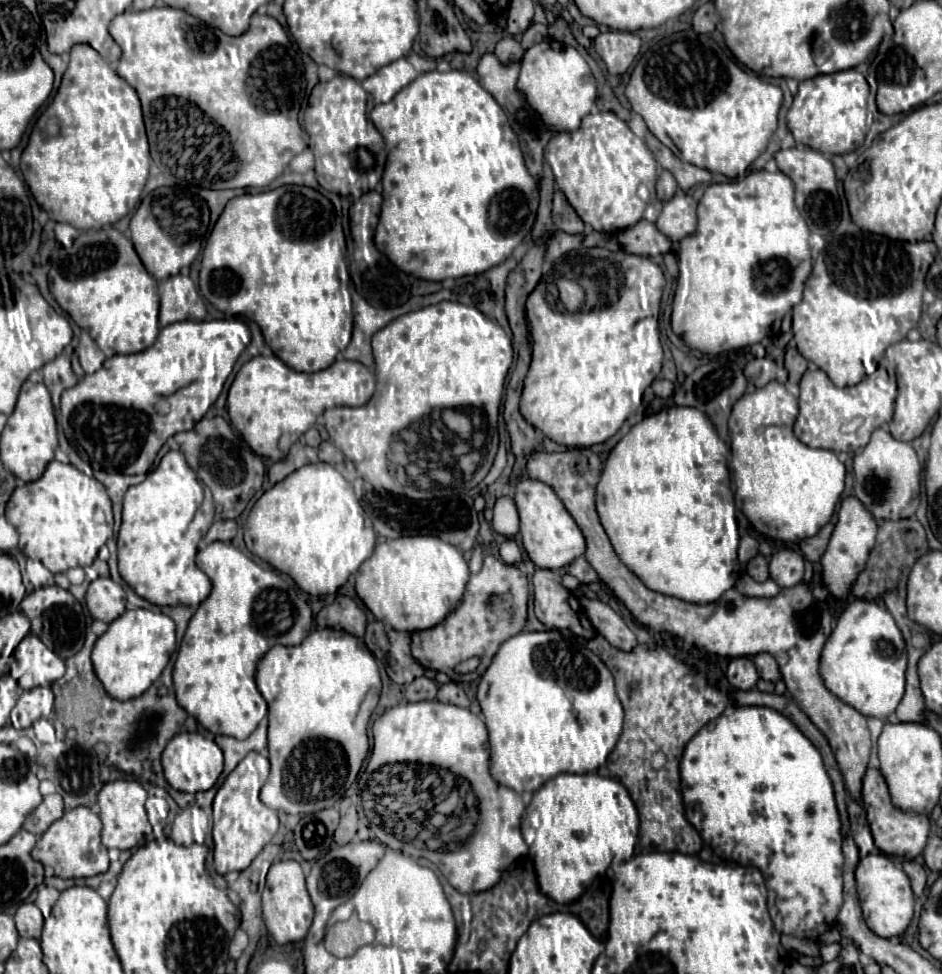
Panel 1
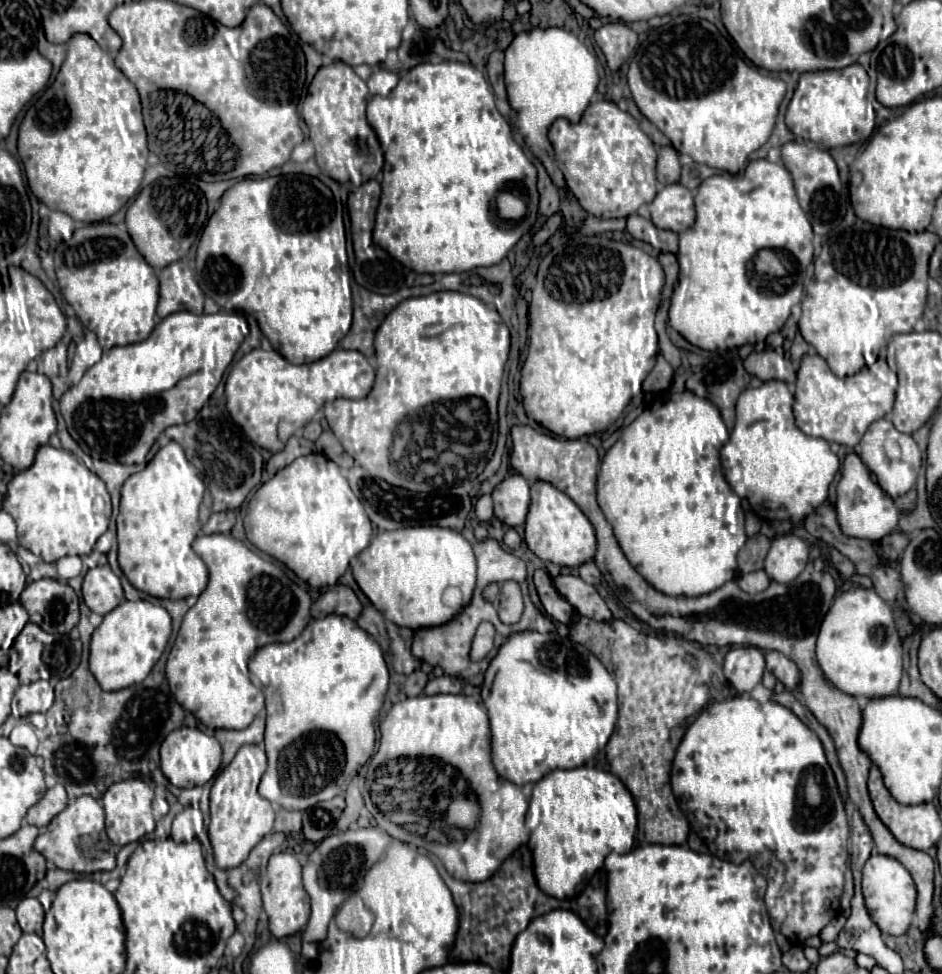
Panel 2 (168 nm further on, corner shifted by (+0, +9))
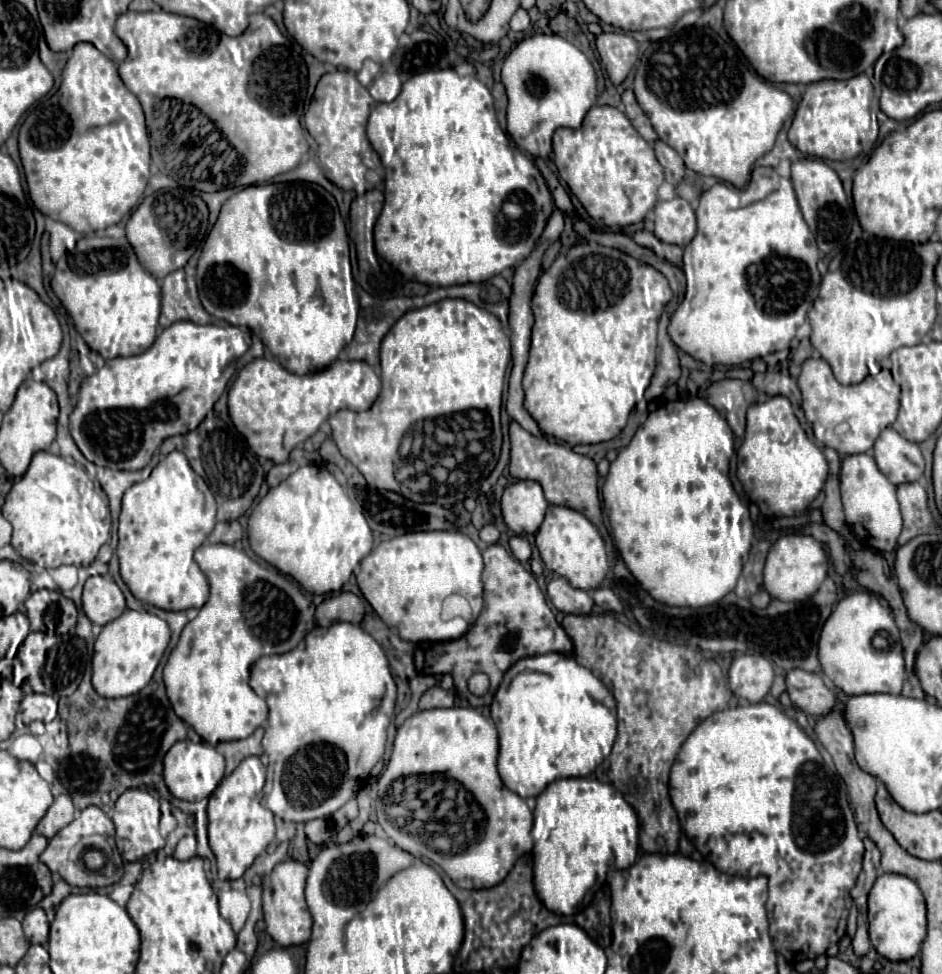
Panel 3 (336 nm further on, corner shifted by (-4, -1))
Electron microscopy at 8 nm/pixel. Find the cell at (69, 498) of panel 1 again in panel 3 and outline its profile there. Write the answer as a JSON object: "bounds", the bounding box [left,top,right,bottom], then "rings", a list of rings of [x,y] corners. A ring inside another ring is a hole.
{"bounds":[3,452,111,568],"rings":[[[37,452],[19,482],[13,484],[9,496],[3,504],[3,516],[13,526],[11,546],[29,562],[39,562],[43,558],[43,566],[57,568],[61,564],[73,566],[87,566],[95,560],[99,548],[109,540],[111,530],[111,516],[109,516],[109,502],[101,488],[95,488],[91,478],[87,476],[85,468],[67,462],[63,456],[55,456],[49,452]]]}

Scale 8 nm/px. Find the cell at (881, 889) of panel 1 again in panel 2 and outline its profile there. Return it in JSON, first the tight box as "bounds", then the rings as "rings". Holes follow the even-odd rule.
{"bounds":[863,852,915,934],"rings":[[[873,852],[863,866],[863,896],[873,922],[887,934],[905,934],[915,912],[915,884],[907,868],[885,854]]]}

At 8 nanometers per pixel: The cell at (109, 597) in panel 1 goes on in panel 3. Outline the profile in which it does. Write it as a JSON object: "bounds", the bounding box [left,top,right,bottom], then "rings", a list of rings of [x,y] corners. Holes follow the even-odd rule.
{"bounds":[83,576,125,626],"rings":[[[91,576],[83,586],[83,610],[93,624],[105,626],[125,610],[125,596],[111,576]]]}

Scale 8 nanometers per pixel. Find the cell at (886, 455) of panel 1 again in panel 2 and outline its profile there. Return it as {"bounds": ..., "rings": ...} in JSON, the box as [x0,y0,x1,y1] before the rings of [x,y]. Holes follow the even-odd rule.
{"bounds":[857,418,921,500],"rings":[[[885,418],[875,420],[869,426],[869,430],[865,432],[865,436],[861,438],[861,442],[857,446],[857,454],[861,456],[861,460],[869,468],[869,472],[877,478],[877,484],[881,486],[881,490],[891,500],[905,496],[915,486],[917,474],[921,468],[921,452],[909,434],[901,434],[895,430],[893,422],[889,422]]]}

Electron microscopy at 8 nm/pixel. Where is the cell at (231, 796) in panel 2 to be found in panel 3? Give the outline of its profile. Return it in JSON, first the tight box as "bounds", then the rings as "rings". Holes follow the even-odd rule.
{"bounds":[209,756,275,880],"rings":[[[259,756],[245,758],[231,776],[221,780],[217,790],[209,796],[209,846],[217,858],[221,880],[237,880],[253,864],[253,860],[273,842],[275,822],[273,812],[261,806],[259,794],[265,784],[265,764]]]}

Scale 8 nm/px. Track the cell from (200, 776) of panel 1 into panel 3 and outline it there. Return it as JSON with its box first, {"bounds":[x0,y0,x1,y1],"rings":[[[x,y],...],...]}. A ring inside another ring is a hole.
{"bounds":[163,740,225,802],"rings":[[[183,740],[183,742],[173,744],[173,748],[165,754],[163,766],[165,766],[163,778],[165,778],[169,792],[175,798],[187,800],[187,802],[207,798],[219,786],[219,782],[225,774],[225,758],[217,752],[214,746],[203,741],[194,743],[191,740]]]}

